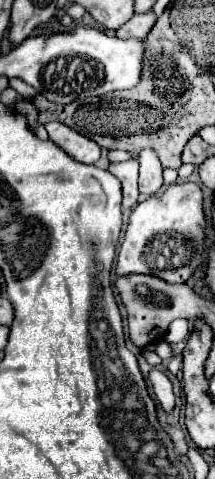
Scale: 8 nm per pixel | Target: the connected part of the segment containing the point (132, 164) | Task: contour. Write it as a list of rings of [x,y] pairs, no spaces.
[[[131,158],[121,164],[111,164],[109,172],[115,174],[121,180],[123,186],[123,210],[131,210],[137,204],[137,176],[139,176],[139,162],[137,158]]]

